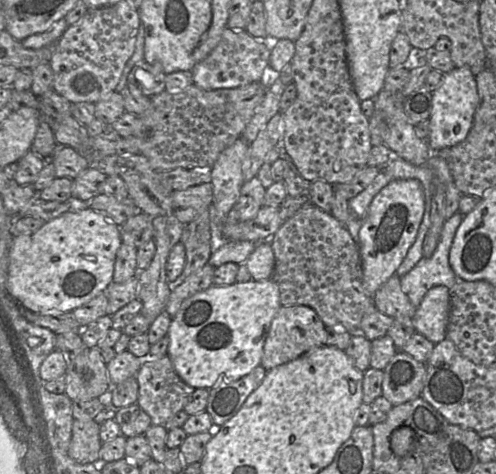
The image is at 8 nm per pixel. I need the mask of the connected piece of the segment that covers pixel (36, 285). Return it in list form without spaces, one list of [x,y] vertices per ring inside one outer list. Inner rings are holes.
[[[91,207],[70,211],[46,221],[33,233],[14,234],[9,252],[6,291],[24,308],[40,314],[71,312],[104,292],[113,282],[116,254],[122,244],[121,229]]]

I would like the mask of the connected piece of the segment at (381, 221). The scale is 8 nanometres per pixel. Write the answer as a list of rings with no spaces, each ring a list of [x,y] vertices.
[[[398,179],[388,183],[373,198],[359,230],[363,285],[371,297],[394,274],[413,245],[425,209],[421,183],[416,179]]]

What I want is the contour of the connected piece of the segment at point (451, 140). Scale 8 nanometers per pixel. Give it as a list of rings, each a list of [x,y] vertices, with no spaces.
[[[455,67],[443,78],[432,93],[432,109],[429,117],[429,136],[426,139],[431,151],[451,148],[465,140],[474,123],[478,103],[476,76],[467,67]]]

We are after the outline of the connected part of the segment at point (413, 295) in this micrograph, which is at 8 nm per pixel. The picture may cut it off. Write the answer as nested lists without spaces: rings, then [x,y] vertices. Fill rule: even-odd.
[[[460,212],[448,218],[433,254],[422,257],[408,273],[400,277],[402,291],[416,308],[432,287],[443,285],[451,289],[456,284],[456,275],[449,263],[449,253],[463,219],[464,215]]]

